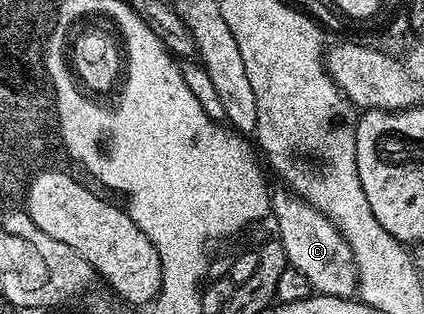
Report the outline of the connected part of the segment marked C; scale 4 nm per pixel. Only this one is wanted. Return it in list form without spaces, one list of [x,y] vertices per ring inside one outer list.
[[[290,190],[271,192],[270,215],[275,216],[277,238],[281,246],[285,246],[287,263],[296,268],[311,283],[312,289],[320,296],[356,295],[359,286],[357,266],[353,262],[353,250],[349,250],[349,242],[343,235],[313,206],[309,206],[301,197]]]

